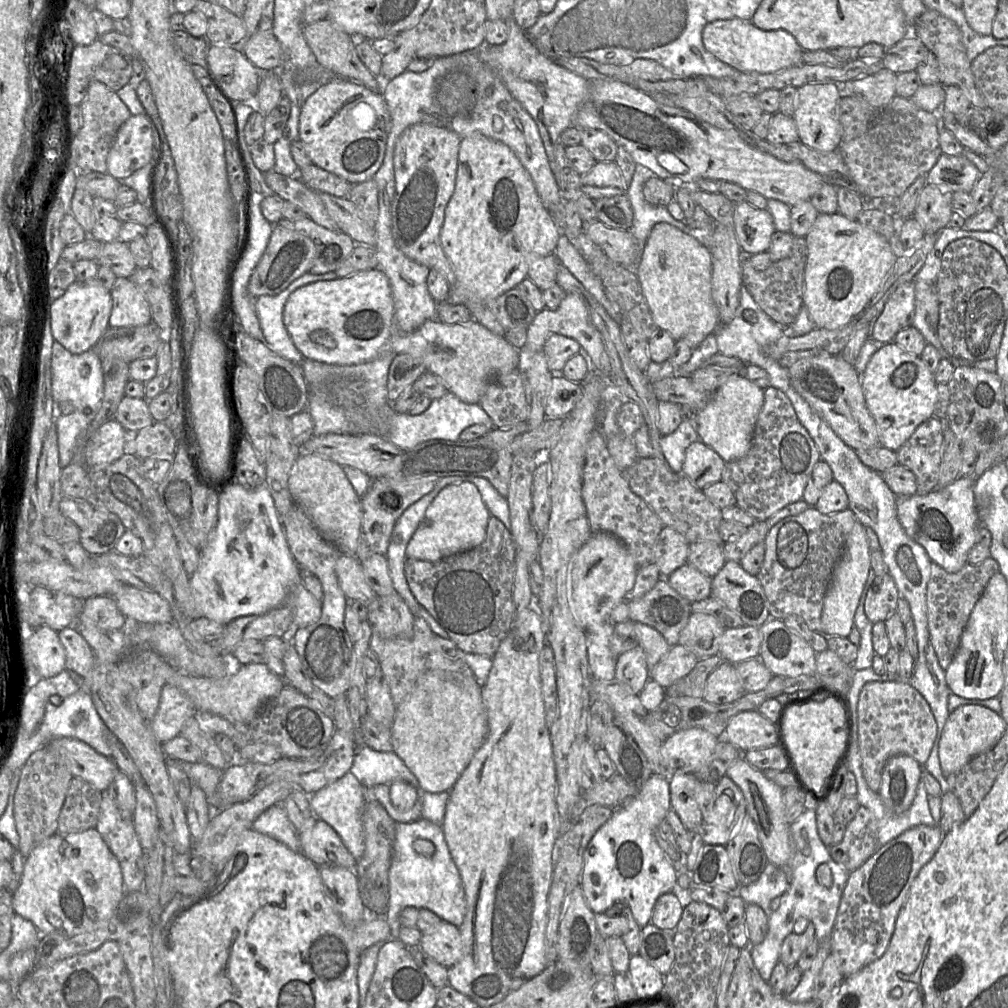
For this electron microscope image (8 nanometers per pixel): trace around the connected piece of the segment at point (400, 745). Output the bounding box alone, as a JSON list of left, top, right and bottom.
[369,618,488,793]

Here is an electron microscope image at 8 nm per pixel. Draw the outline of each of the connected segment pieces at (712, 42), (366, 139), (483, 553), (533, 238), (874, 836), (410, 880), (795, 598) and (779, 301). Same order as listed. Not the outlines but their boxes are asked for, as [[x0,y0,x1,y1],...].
[[702,18,803,73],[299,77,390,184],[404,516,516,658],[440,134,559,311],[829,805,882,871],[384,818,466,939],[756,507,855,633],[741,237,807,327]]

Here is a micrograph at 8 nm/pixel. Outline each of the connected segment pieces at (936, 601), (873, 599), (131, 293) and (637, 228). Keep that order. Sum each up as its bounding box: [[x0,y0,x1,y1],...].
[[927,557,1000,669],[864,575,899,624],[110,277,152,328],[625,165,690,266]]

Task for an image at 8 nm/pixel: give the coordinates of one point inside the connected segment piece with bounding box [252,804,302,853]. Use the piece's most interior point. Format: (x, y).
(273, 822)

